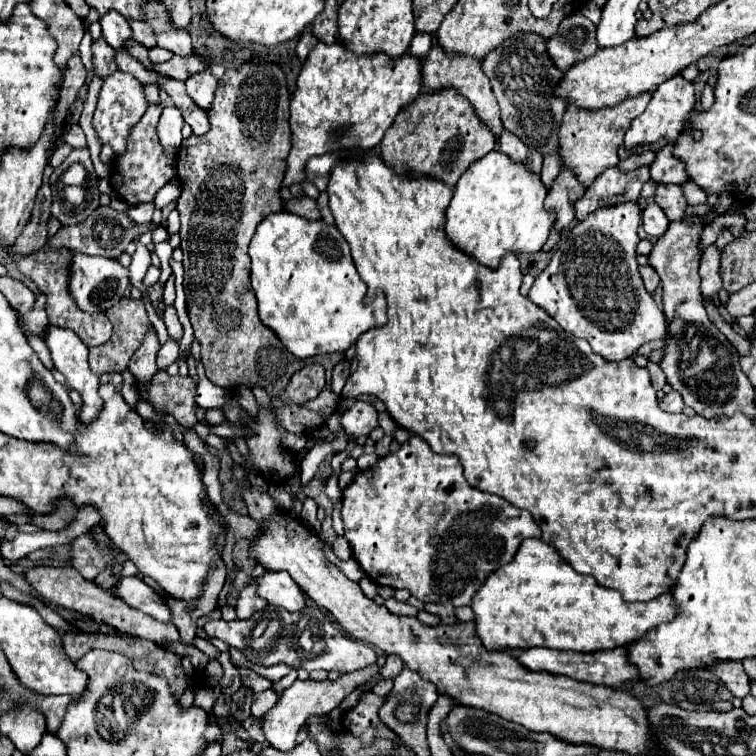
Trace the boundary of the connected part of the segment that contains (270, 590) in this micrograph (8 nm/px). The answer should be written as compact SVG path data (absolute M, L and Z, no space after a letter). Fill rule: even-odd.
M266 570L264 576L260 576L260 586L256 588L256 594L268 600L268 604L280 606L288 612L298 612L304 608L304 594L298 590L290 574L284 574L284 570L282 572Z

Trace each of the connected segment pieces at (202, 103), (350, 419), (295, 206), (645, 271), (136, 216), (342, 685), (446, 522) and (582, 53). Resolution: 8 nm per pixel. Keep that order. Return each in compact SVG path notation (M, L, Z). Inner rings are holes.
M198 72L198 74L190 74L186 80L186 90L190 94L190 98L204 110L210 108L210 102L214 100L214 90L216 90L218 80L208 72Z
M358 400L344 412L342 426L348 436L370 434L378 426L378 410L372 406L372 402Z
M294 196L294 198L286 200L284 202L284 210L292 212L292 214L298 214L298 216L304 216L308 220L320 220L320 212L318 212L316 200L308 198L308 196Z
M646 264L646 266L640 266L640 276L642 276L644 286L646 286L646 290L648 290L648 292L654 292L654 288L660 284L658 274L656 274L648 264Z
M150 202L150 204L144 204L144 206L130 206L128 216L136 224L150 224L152 212L154 212L154 204Z
M368 666L364 670L356 670L352 674L342 674L338 680L326 680L326 682L316 682L316 680L296 680L288 690L282 692L280 700L274 704L274 708L270 708L260 720L262 720L262 732L266 734L266 740L270 742L270 746L278 748L278 750L292 750L296 746L296 736L300 732L300 728L304 726L304 722L310 716L328 716L340 702L344 696L348 696L354 688L366 684L380 668Z
M412 436L408 442L402 444L402 448L394 454L386 454L384 458L378 460L378 464L370 470L364 470L360 472L354 482L342 492L342 522L344 522L344 538L348 540L352 552L354 552L354 558L358 560L358 564L362 566L362 570L378 584L378 586L390 586L390 588L406 588L412 596L416 596L418 600L422 602L450 602L454 606L468 606L472 602L472 596L480 590L480 586L484 584L484 580L498 568L506 566L520 542L524 538L540 538L542 530L540 526L536 526L534 518L522 510L522 508L516 508L512 506L508 500L500 498L498 494L488 494L488 492L482 492L482 490L476 490L472 488L464 474L462 474L462 466L460 466L460 460L456 458L456 454L432 454L432 448L428 448L428 444L424 442L424 438L420 436Z
M578 12L566 16L560 22L560 30L548 40L548 54L564 72L576 62L596 54L596 50L596 26Z

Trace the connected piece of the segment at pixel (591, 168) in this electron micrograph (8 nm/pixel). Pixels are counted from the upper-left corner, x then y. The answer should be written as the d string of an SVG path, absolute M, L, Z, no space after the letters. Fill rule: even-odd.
M642 92L636 98L624 98L624 102L600 108L600 110L584 110L576 106L568 106L562 118L562 126L558 132L560 138L560 156L562 164L570 166L582 186L590 186L598 174L602 174L608 166L616 166L620 162L618 148L624 142L624 132L628 130L630 122L646 108L650 102L650 92Z

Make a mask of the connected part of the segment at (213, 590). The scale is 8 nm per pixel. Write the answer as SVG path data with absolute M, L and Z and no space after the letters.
M220 562L218 570L208 578L204 594L194 600L175 599L171 596L164 597L166 604L172 610L174 616L174 626L180 632L180 642L182 644L194 644L196 640L196 622L200 616L206 616L214 610L216 598L224 586L226 580L226 566Z

